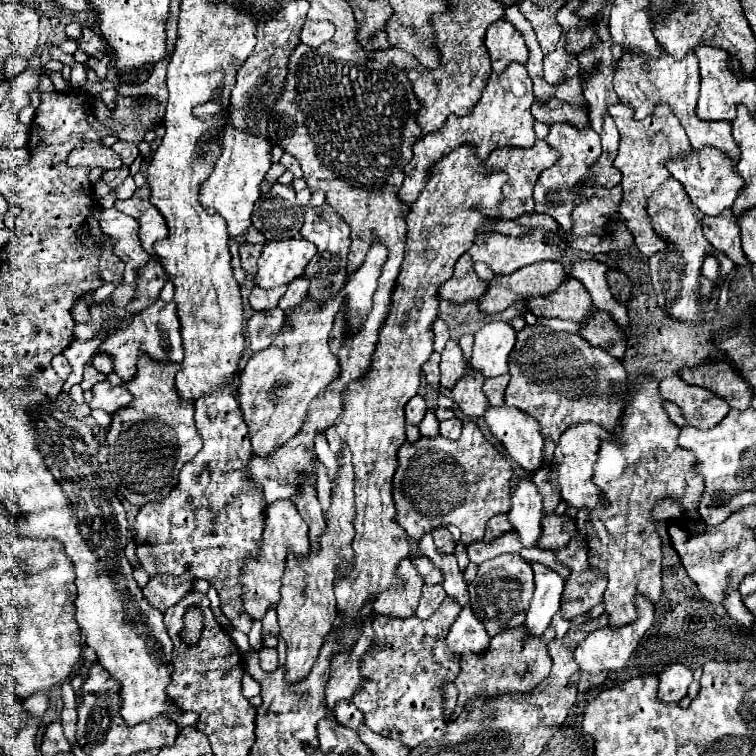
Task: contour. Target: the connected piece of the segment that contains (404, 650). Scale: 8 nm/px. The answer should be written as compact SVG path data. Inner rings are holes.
M446 598L428 620L418 616L378 616L374 620L374 650L362 660L366 682L352 698L358 710L364 712L364 724L370 730L396 742L404 742L408 748L444 736L446 722L442 688L454 682L460 670L460 656L446 648L444 638L460 610L462 608L456 600Z

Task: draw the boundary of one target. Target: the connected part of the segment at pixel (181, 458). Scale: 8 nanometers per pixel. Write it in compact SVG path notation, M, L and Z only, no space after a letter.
M142 356L138 372L128 392L132 392L132 406L118 410L112 416L108 430L108 466L118 492L134 506L158 502L176 486L176 474L192 460L200 448L202 438L194 426L194 404L182 402L174 388L174 376L180 364L160 364Z

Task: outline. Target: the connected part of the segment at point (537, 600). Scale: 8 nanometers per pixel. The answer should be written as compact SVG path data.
M534 564L532 570L536 588L526 614L524 630L528 630L528 634L542 634L550 626L552 616L560 610L564 578L560 578L552 568L544 564Z

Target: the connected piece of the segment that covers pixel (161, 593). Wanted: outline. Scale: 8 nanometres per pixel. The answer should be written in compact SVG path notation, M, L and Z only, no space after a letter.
M156 574L150 578L150 582L144 586L144 596L148 602L164 612L166 608L174 606L186 592L192 588L192 576L170 576L170 574Z

